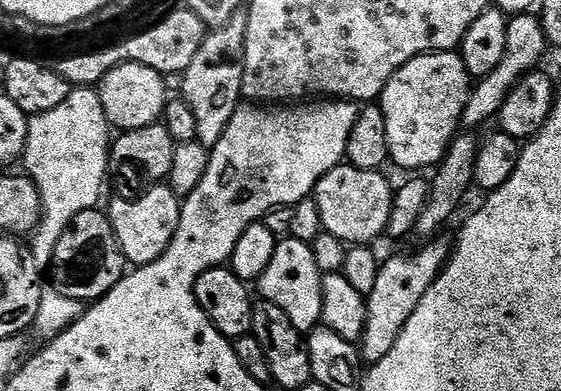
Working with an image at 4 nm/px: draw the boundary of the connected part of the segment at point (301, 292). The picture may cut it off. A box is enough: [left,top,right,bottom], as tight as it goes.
[257,236,323,332]

